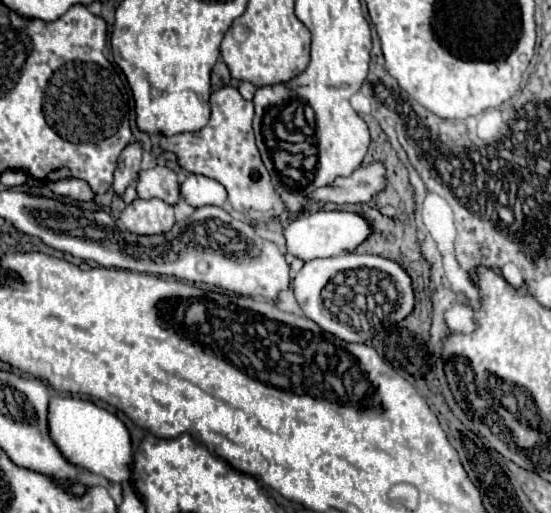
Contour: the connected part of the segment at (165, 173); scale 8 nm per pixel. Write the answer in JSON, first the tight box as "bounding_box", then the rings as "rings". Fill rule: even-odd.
{"bounding_box":[136,166,180,204],"rings":[[[154,166],[140,170],[136,184],[138,198],[160,198],[166,204],[176,204],[180,200],[180,186],[176,174],[166,166]]]}

